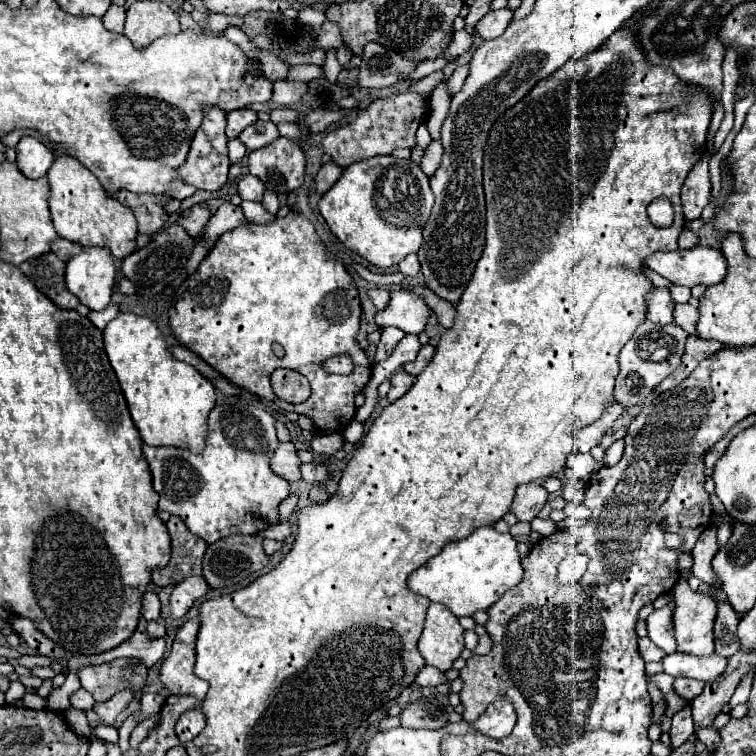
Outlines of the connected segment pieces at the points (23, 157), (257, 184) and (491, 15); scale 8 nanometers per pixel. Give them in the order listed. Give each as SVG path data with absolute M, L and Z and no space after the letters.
M33 136L21 138L15 150L17 150L17 166L27 178L45 176L55 160L53 150Z
M243 174L237 178L237 194L241 196L241 200L253 200L253 202L261 202L265 192L265 186L261 180L257 180L257 176L251 174Z
M501 8L501 10L491 10L487 12L475 26L475 30L479 32L479 36L483 40L489 38L497 38L503 34L503 30L509 26L511 18L513 18L513 8Z

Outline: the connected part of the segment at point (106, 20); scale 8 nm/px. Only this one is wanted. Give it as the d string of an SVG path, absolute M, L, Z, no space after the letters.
M111 6L109 12L103 16L103 24L107 30L113 32L123 32L123 24L125 24L125 8L123 6Z

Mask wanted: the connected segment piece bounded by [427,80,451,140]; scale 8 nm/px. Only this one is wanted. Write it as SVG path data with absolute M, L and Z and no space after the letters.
M443 80L433 92L431 92L431 116L427 120L427 128L433 140L439 138L441 132L441 124L449 112L449 104L451 104L451 94L447 90L447 80Z

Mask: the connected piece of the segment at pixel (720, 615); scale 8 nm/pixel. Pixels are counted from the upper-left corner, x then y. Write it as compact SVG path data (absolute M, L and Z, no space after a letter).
M729 602L717 604L717 618L715 618L715 652L719 656L733 656L739 652L739 638L737 638L737 624L739 618Z

